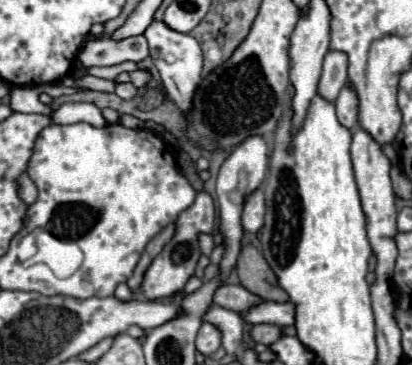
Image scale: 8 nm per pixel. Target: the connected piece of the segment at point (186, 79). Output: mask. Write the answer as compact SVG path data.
M163 21L151 23L143 35L149 41L151 59L153 59L155 67L163 79L167 95L177 103L177 107L181 111L187 111L191 107L193 93L195 93L199 79L201 79L201 47L199 47L199 41L193 39L191 35L171 31Z

